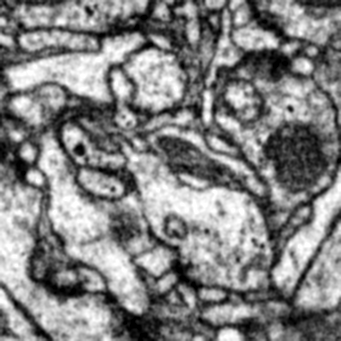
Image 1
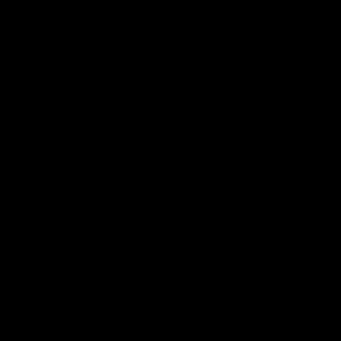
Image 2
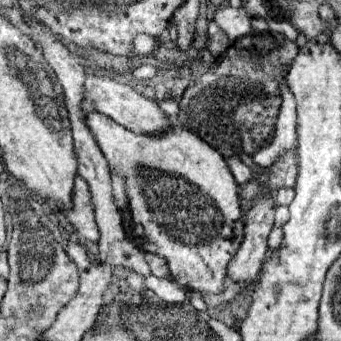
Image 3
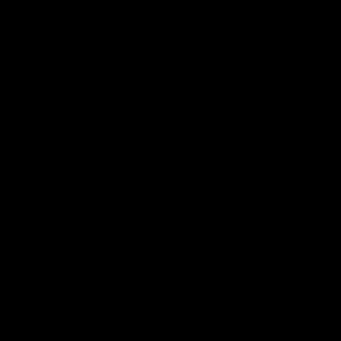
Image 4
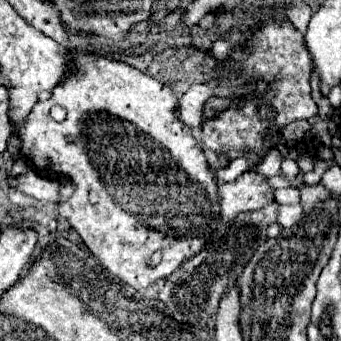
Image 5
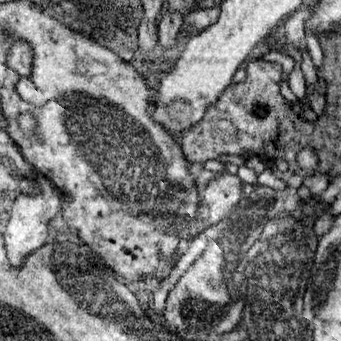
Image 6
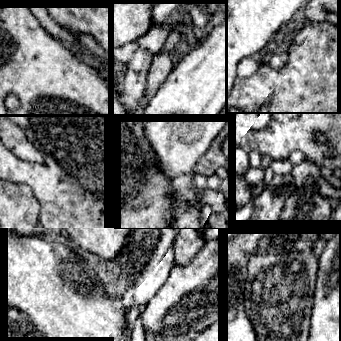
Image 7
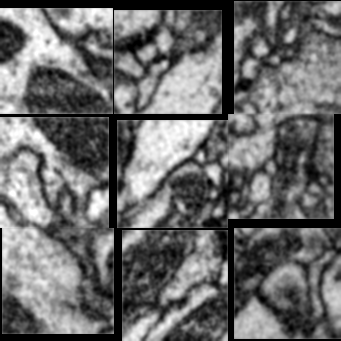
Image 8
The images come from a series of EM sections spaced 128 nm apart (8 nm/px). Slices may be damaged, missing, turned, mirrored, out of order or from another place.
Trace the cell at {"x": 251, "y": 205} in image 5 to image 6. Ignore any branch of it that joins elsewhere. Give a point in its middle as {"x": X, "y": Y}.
{"x": 222, "y": 194}

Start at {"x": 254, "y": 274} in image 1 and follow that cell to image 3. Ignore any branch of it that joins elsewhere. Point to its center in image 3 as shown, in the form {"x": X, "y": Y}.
{"x": 184, "y": 204}

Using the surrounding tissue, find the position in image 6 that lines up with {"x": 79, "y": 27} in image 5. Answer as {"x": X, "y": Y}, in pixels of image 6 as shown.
{"x": 72, "y": 22}

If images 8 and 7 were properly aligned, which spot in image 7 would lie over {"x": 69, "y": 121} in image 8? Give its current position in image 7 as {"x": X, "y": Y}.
{"x": 60, "y": 129}

